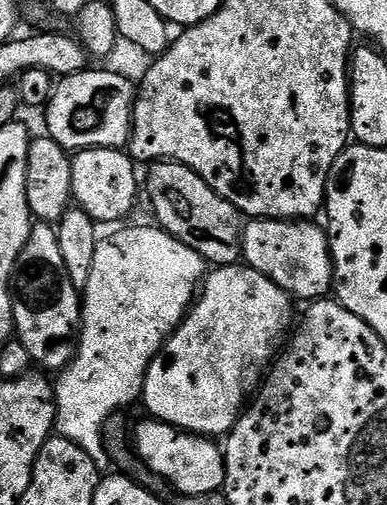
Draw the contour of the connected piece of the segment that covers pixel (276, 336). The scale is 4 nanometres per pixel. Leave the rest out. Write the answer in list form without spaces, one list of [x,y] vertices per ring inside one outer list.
[[[243,263],[213,267],[184,321],[152,359],[142,393],[147,415],[198,436],[227,437],[293,327],[292,304],[293,297],[258,270]]]

